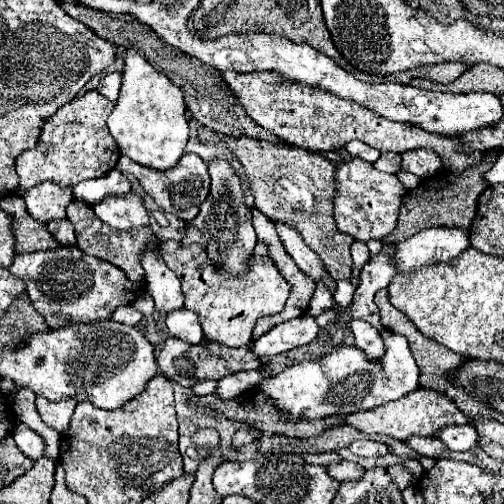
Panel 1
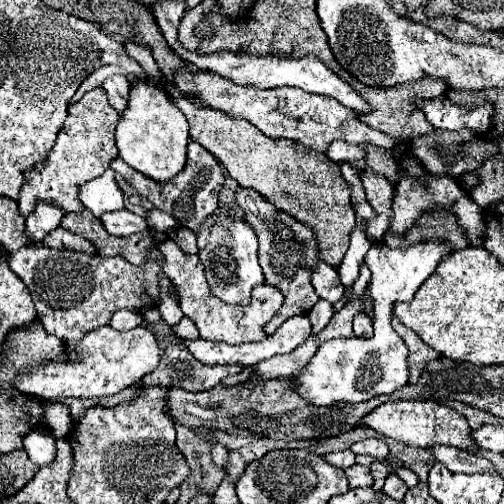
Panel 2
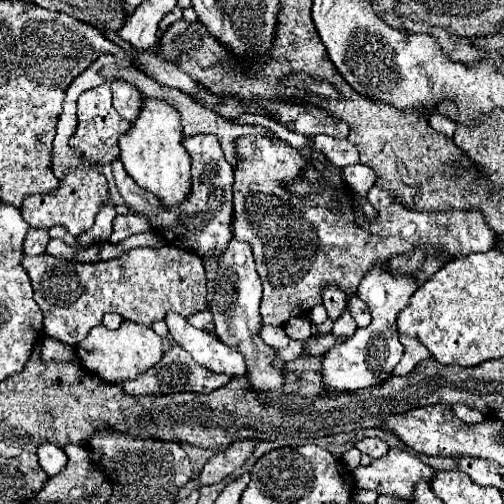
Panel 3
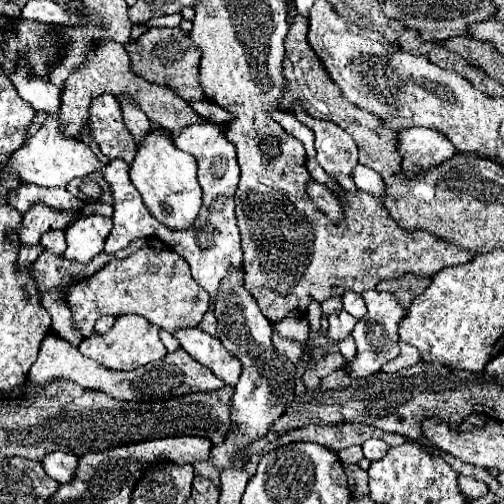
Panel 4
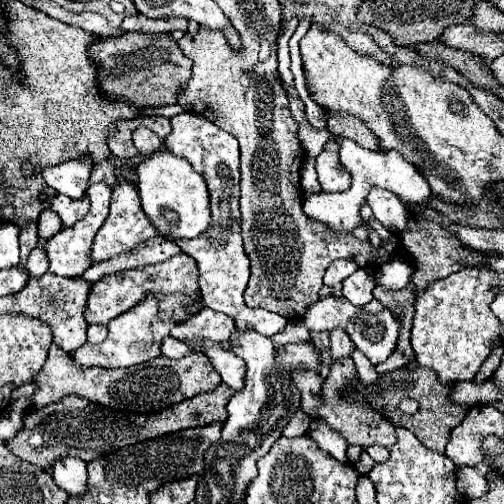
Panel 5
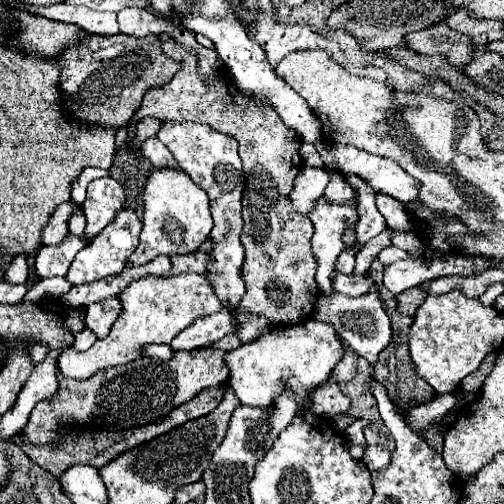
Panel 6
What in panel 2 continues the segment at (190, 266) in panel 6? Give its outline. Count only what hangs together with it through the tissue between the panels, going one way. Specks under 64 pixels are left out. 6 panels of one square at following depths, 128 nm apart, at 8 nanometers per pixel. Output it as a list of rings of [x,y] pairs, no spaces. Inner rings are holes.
[[[36,244],[12,252],[8,266],[28,286],[42,326],[62,342],[74,342],[86,332],[106,326],[112,314],[120,308],[142,312],[150,306],[156,306],[160,300],[160,260],[162,256],[158,248],[150,252],[150,260],[144,266],[132,266],[120,256],[102,258],[98,254],[54,250]]]

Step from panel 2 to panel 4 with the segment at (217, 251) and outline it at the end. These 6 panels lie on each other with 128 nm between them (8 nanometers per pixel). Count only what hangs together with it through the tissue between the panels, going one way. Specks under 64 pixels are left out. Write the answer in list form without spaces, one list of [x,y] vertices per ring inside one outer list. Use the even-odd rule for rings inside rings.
[[[232,268],[232,272],[224,276],[224,284],[220,284],[220,296],[216,296],[212,312],[218,320],[216,336],[224,348],[242,362],[242,374],[232,396],[232,432],[220,446],[214,446],[210,454],[216,456],[218,470],[244,468],[248,460],[238,458],[238,462],[232,462],[232,458],[236,458],[240,450],[248,448],[250,442],[268,434],[270,424],[278,420],[284,414],[286,404],[294,400],[296,366],[272,346],[272,324],[260,312],[254,296],[244,288],[244,270]]]

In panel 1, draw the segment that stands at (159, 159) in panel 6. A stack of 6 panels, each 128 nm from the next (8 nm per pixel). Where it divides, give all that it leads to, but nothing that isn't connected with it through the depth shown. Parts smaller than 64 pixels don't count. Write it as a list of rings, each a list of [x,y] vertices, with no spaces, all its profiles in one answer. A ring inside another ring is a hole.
[[[108,72],[108,74],[100,80],[100,84],[98,84],[100,94],[102,94],[102,96],[106,96],[108,100],[116,102],[118,92],[120,92],[120,78],[122,78],[122,74],[120,74],[120,72]]]

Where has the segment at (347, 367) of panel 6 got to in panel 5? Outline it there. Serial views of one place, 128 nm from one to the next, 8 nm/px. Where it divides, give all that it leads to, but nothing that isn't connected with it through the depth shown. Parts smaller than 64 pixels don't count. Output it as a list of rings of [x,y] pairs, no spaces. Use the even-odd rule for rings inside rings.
[[[342,328],[330,330],[330,352],[332,352],[334,360],[350,356],[352,350],[354,350],[354,344],[352,344],[350,336]]]

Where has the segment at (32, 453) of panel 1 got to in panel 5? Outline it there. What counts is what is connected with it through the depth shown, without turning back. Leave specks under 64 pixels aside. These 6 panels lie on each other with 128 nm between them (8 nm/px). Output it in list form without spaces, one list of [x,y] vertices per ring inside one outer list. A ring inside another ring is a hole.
[[[72,456],[60,458],[56,460],[56,464],[52,466],[52,478],[54,482],[64,488],[70,496],[80,496],[86,492],[86,462],[84,460],[76,460]]]

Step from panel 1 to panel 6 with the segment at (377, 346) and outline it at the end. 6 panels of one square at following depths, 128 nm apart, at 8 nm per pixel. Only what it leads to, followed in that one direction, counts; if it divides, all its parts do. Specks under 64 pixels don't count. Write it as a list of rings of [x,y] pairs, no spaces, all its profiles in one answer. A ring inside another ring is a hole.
[[[338,274],[336,280],[332,282],[334,290],[346,294],[346,296],[364,296],[370,292],[372,288],[372,278],[370,274],[364,274],[364,276],[344,276],[344,274]]]

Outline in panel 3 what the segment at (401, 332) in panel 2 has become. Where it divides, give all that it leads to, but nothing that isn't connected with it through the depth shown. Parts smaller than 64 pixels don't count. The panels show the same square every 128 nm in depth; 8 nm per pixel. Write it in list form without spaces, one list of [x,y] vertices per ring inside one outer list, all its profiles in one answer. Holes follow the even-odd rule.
[[[400,334],[400,342],[404,344],[404,356],[402,356],[400,364],[398,364],[396,370],[394,370],[396,376],[410,374],[410,372],[416,368],[418,362],[422,362],[422,360],[426,360],[426,358],[432,356],[432,354],[428,352],[428,348],[426,348],[420,340],[416,340],[414,336]]]

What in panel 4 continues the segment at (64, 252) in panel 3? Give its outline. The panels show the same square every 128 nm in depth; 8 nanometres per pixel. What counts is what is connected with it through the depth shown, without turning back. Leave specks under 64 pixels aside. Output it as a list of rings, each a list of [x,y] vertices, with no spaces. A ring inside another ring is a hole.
[[[140,238],[140,240],[134,240],[128,248],[122,248],[118,254],[104,254],[104,252],[100,252],[100,254],[94,256],[88,264],[76,264],[74,260],[64,260],[62,254],[42,252],[42,254],[38,256],[38,260],[34,262],[34,272],[32,272],[32,276],[36,278],[36,284],[38,284],[40,302],[42,302],[42,306],[44,306],[44,308],[50,312],[50,316],[52,316],[52,328],[54,328],[54,332],[56,332],[60,338],[68,340],[70,344],[76,344],[76,346],[78,346],[78,344],[82,342],[82,336],[80,336],[80,332],[78,332],[78,330],[74,328],[74,324],[72,324],[72,312],[70,312],[68,304],[64,304],[64,292],[62,292],[62,290],[64,290],[68,284],[76,282],[76,280],[82,280],[82,278],[92,276],[92,274],[98,272],[104,264],[108,264],[112,258],[126,258],[126,256],[134,254],[136,250],[146,248],[146,246],[150,246],[150,244],[152,244],[152,240]]]

